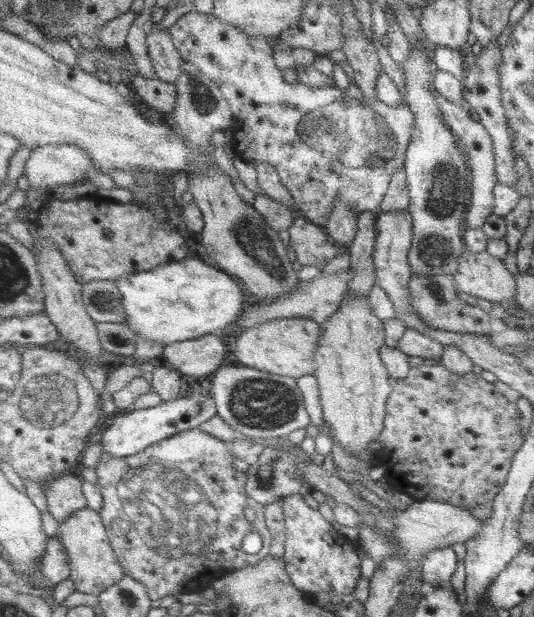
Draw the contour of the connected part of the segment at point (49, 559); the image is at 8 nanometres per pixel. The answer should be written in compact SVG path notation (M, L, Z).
M58 534L50 538L49 551L44 557L42 571L57 585L72 577L73 563L71 563L70 552Z

